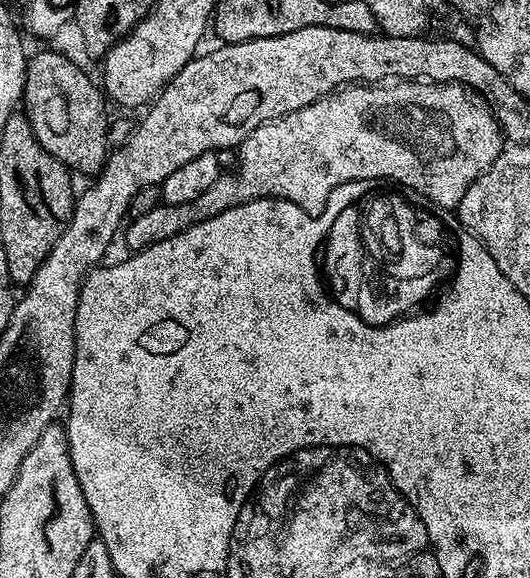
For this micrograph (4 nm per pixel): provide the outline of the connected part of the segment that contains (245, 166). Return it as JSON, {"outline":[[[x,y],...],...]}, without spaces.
{"outline":[[[387,81],[381,85],[347,85],[331,91],[323,99],[304,109],[261,123],[243,143],[238,144],[238,168],[234,175],[223,173],[196,201],[159,203],[143,216],[133,217],[124,227],[126,243],[131,252],[143,251],[156,241],[168,241],[208,217],[216,217],[224,209],[232,209],[253,199],[287,199],[307,213],[317,216],[328,193],[348,181],[361,184],[365,179],[391,179],[391,184],[422,195],[434,207],[457,208],[468,185],[479,179],[496,161],[504,146],[502,130],[494,119],[494,112],[479,101],[467,88],[457,83],[429,81]]]}

